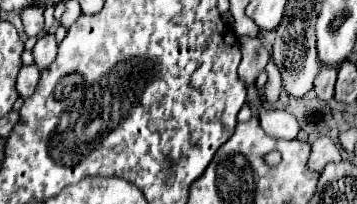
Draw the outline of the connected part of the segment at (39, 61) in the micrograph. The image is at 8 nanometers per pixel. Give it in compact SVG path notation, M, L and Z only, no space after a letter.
M45 34L43 38L37 40L35 48L33 48L33 56L35 56L35 64L45 70L57 56L57 42L53 34Z

